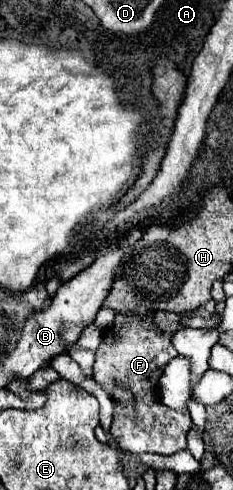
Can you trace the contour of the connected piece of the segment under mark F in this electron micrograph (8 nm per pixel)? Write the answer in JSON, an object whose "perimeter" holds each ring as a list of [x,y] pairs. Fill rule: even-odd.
{"perimeter":[[[150,311],[145,317],[117,313],[113,327],[103,335],[95,353],[93,377],[103,385],[113,401],[119,403],[115,409],[115,423],[109,431],[125,451],[173,455],[187,447],[185,435],[191,427],[189,411],[169,409],[157,395],[157,383],[163,367],[177,357],[177,351],[171,345],[171,335],[181,329],[179,319],[179,315],[165,311]]]}

